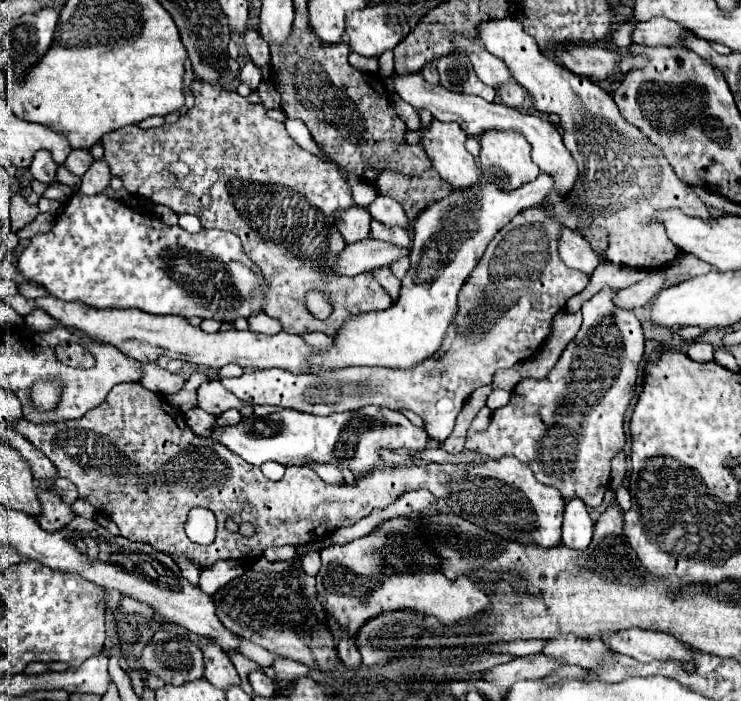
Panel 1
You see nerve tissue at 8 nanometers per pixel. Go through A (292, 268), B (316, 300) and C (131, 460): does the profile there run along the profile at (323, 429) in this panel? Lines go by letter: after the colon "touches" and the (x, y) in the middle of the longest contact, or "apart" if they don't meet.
A: apart
B: apart
C: touches (220, 443)

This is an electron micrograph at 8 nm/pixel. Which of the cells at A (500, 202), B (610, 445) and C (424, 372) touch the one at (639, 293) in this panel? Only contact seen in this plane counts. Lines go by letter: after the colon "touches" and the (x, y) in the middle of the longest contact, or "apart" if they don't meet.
A: apart
B: touches (617, 303)
C: touches (655, 270)

